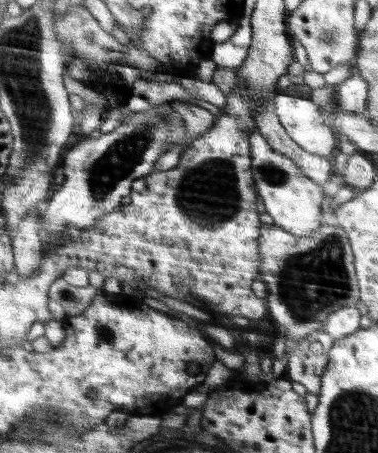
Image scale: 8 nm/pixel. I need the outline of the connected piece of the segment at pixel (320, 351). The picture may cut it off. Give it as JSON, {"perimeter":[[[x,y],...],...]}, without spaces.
{"perimeter":[[[320,330],[305,337],[291,351],[287,351],[288,363],[285,371],[290,381],[297,381],[308,393],[319,395],[321,375],[325,371],[333,343],[333,338]]]}

